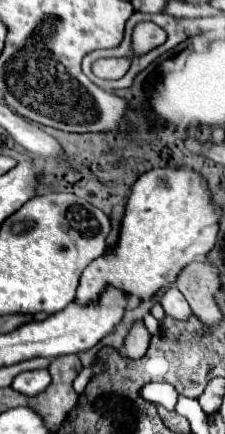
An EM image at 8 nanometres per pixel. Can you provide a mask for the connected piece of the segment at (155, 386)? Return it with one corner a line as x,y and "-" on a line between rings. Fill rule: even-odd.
159,382
147,384
147,386
141,390
141,396
143,396
145,400
155,398
155,400
151,400
151,402
153,402
153,404
161,404
161,406
165,406
167,410
173,410
175,404
177,404
177,398
179,398
177,390
175,390
171,384
159,384

